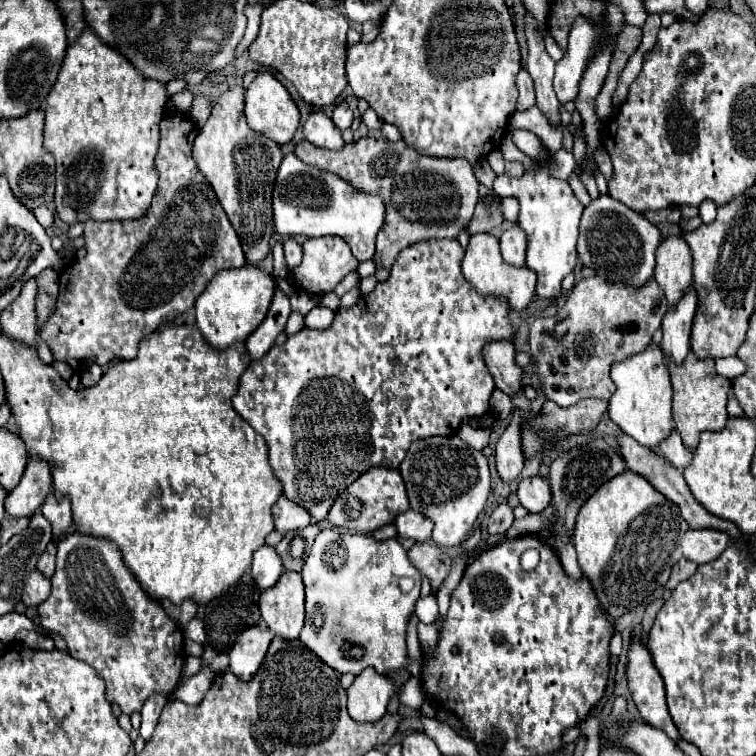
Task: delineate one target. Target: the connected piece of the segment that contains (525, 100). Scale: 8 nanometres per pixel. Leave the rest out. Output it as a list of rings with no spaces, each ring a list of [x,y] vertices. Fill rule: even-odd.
[[[521,69],[517,75],[517,87],[519,87],[517,111],[527,111],[529,107],[535,105],[535,85],[531,81],[531,75],[525,69]]]

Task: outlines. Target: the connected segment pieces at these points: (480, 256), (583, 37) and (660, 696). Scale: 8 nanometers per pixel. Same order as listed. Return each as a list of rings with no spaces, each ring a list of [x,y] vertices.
[[[479,233],[471,237],[465,257],[463,257],[463,275],[471,283],[471,287],[479,295],[493,295],[493,297],[505,297],[509,303],[509,309],[513,311],[523,311],[531,303],[535,295],[535,283],[537,277],[529,267],[511,267],[503,261],[499,253],[499,239],[495,235]]]
[[[579,17],[569,35],[569,49],[555,67],[555,93],[561,103],[573,101],[577,95],[579,79],[591,59],[599,41],[599,31],[591,29],[591,23]]]
[[[633,641],[631,651],[629,651],[627,679],[629,679],[631,697],[641,713],[641,717],[649,725],[665,731],[677,743],[679,731],[675,729],[675,723],[671,721],[671,715],[667,713],[663,679],[659,677],[653,661],[649,657],[649,651],[639,641]]]

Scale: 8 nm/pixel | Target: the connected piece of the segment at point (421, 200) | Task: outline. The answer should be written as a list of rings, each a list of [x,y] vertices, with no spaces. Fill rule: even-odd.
[[[363,137],[339,151],[329,151],[301,141],[295,145],[295,155],[323,171],[343,177],[359,193],[383,197],[385,223],[377,237],[375,267],[391,269],[397,255],[419,241],[427,239],[457,239],[457,235],[471,223],[477,203],[477,181],[471,175],[471,165],[465,159],[439,159],[419,155],[403,141],[391,143],[387,139]]]

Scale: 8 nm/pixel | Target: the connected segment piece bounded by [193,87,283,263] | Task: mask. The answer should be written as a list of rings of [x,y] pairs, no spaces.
[[[239,87],[229,89],[219,97],[207,123],[199,127],[199,133],[193,143],[193,159],[197,163],[197,169],[213,187],[221,207],[225,209],[233,229],[237,231],[247,261],[257,263],[269,253],[269,241],[273,237],[271,191],[283,155],[275,141],[267,139],[265,135],[253,131],[247,125],[243,115],[243,103],[245,97],[243,89]]]

